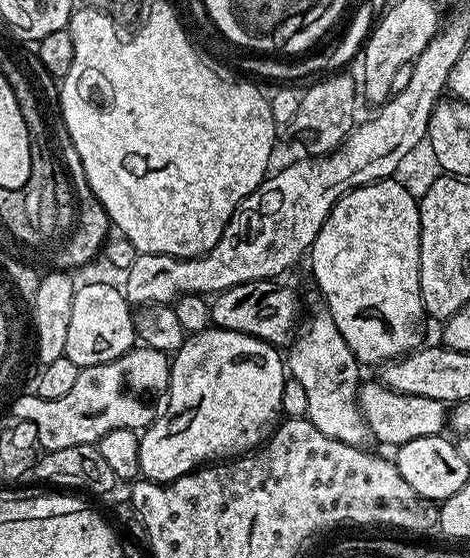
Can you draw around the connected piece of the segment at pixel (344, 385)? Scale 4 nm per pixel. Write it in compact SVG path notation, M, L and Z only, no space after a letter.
M317 304L303 326L304 322L288 347L289 354L287 350L287 374L307 392L307 417L319 432L343 444L361 446L367 431L357 407L357 357L347 348L347 340L343 340L339 328L335 328L335 320L324 304Z

